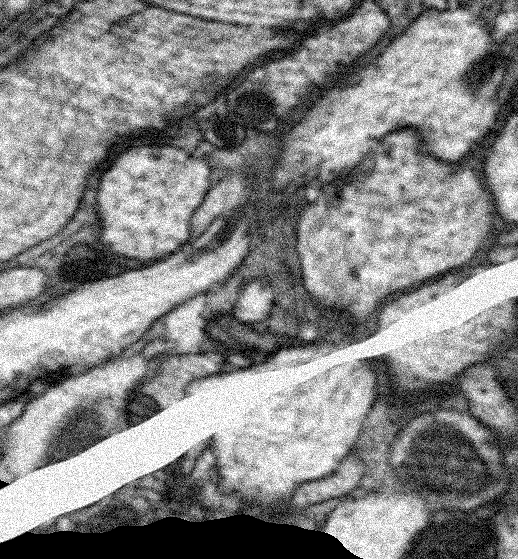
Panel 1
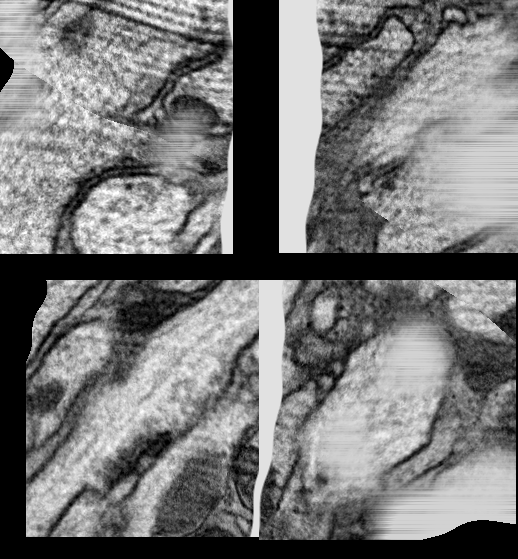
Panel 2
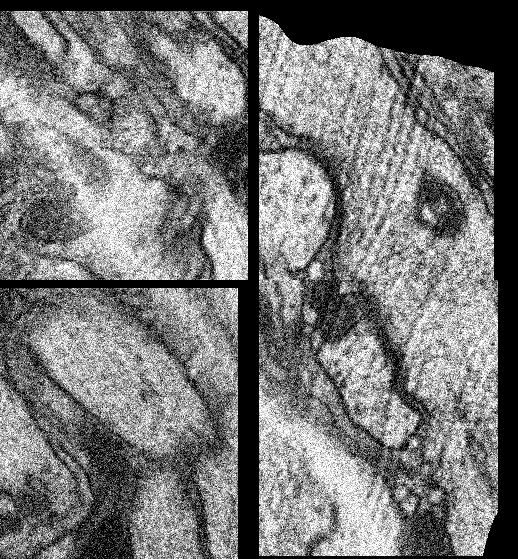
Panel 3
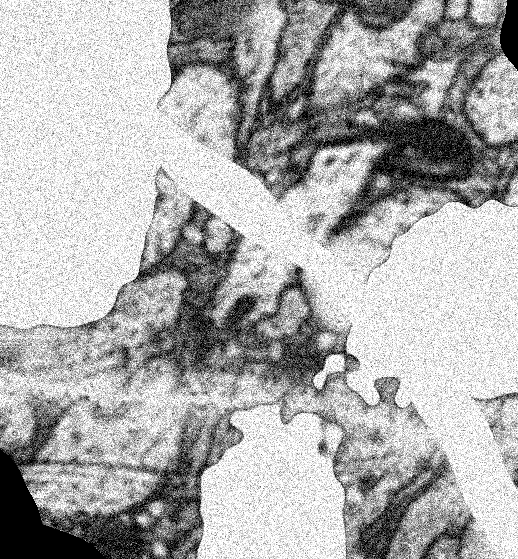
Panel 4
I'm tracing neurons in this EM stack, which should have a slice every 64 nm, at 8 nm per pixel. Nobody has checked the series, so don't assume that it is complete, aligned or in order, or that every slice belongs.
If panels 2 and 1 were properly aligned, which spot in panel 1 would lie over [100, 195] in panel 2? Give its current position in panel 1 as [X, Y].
[130, 162]

